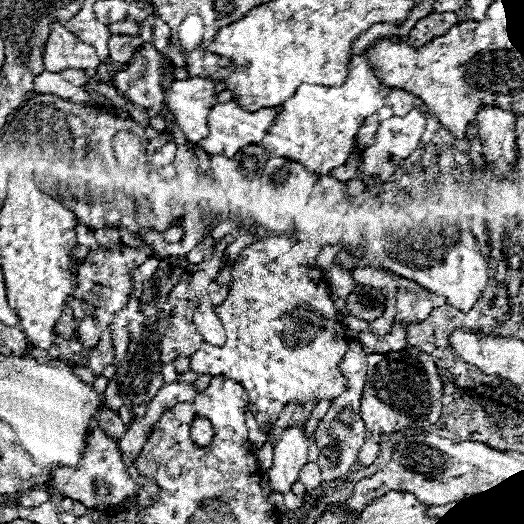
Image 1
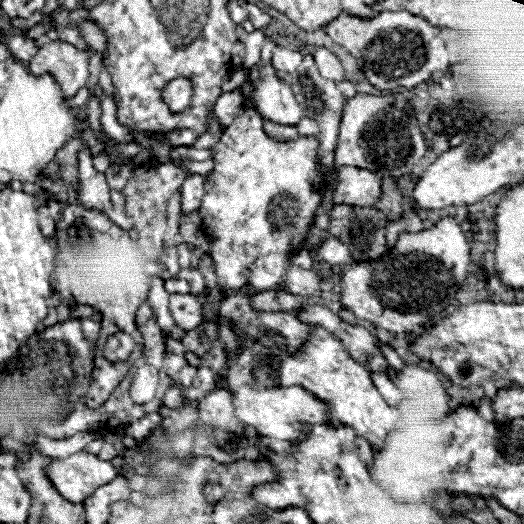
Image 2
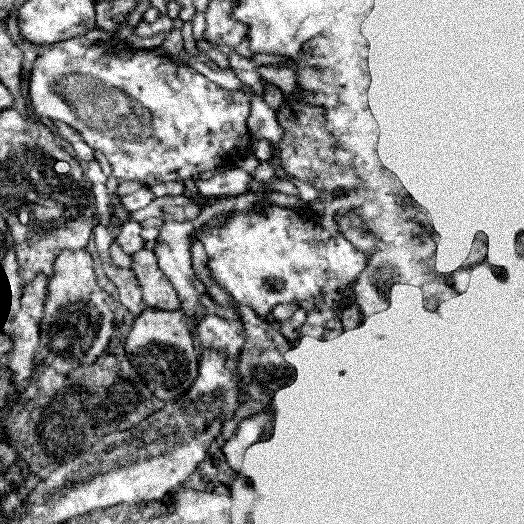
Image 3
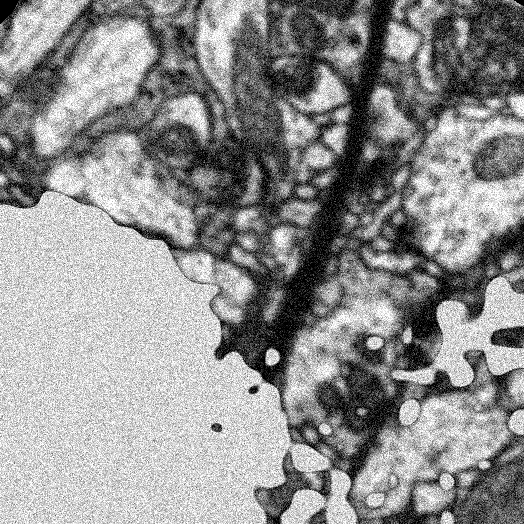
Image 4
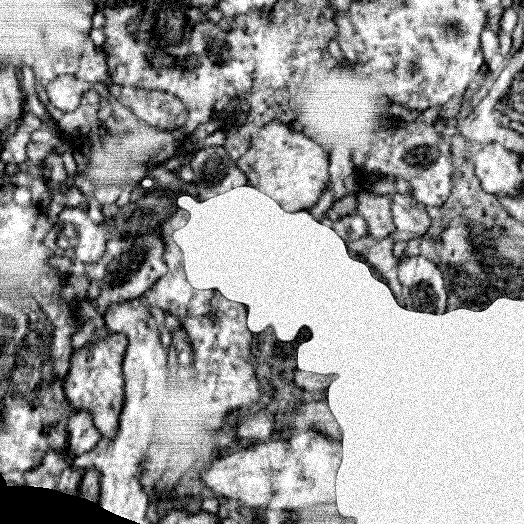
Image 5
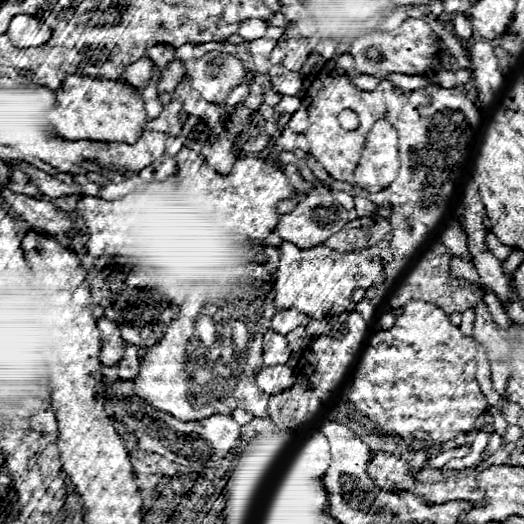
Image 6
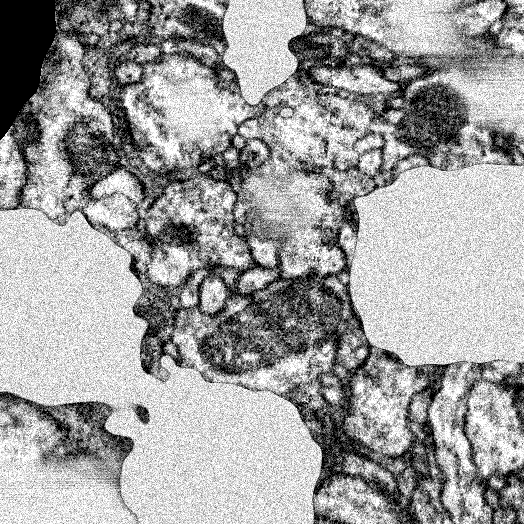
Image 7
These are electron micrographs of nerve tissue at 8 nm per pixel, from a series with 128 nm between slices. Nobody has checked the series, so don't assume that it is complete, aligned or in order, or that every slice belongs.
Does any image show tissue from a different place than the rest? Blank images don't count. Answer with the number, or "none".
none

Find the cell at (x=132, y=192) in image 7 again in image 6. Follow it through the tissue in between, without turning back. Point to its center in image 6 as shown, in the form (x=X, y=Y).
(x=404, y=521)

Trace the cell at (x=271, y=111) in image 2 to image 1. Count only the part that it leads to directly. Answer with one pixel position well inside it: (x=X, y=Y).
(x=289, y=455)

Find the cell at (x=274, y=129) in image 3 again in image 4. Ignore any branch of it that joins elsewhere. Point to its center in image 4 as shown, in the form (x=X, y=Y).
(x=403, y=263)

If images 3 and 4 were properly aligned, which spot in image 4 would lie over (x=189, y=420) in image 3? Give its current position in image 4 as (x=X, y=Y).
(x=248, y=74)

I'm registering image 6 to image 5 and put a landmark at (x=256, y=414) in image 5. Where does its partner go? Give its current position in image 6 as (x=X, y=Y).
(x=64, y=279)

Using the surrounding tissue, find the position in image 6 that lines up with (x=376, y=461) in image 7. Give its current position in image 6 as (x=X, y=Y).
(x=89, y=215)

